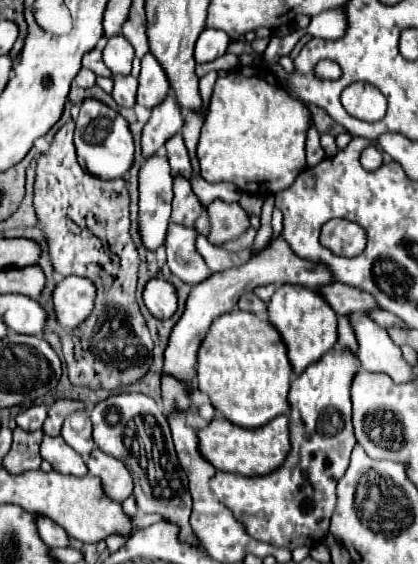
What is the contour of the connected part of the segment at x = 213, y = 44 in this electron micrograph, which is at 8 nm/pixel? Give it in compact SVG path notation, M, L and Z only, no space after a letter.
M205 27L197 39L197 45L195 45L195 61L197 63L213 61L227 51L227 45L229 45L227 33L219 31L219 29Z

